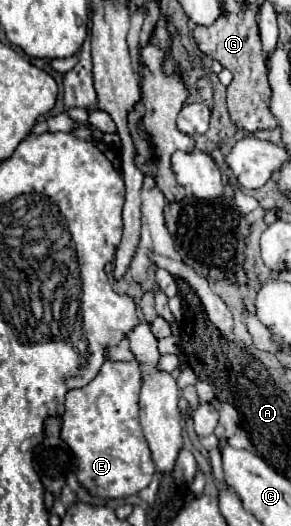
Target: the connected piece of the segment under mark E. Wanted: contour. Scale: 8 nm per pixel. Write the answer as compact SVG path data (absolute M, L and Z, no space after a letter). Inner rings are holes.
M104 362L98 376L84 388L70 390L66 394L66 412L62 416L62 440L72 448L78 458L78 480L94 494L106 498L126 498L130 494L140 492L152 480L156 472L152 464L152 452L148 442L144 440L144 432L140 428L140 408L138 408L138 394L140 394L142 378L138 362Z

